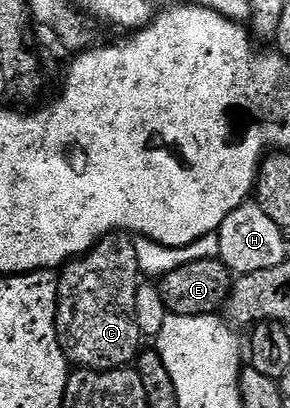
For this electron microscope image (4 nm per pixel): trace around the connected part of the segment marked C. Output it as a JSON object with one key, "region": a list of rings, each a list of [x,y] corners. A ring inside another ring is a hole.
{"region":[[[128,233],[105,235],[87,255],[67,264],[66,272],[72,282],[72,320],[66,335],[72,338],[71,358],[75,362],[77,359],[84,369],[113,371],[135,364],[140,358],[146,336],[137,315],[142,298],[137,244]]]}

